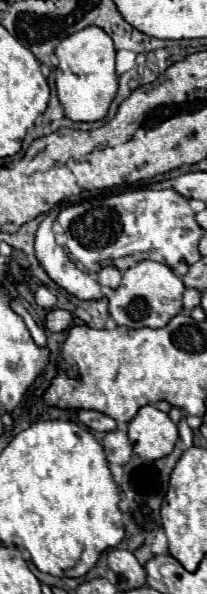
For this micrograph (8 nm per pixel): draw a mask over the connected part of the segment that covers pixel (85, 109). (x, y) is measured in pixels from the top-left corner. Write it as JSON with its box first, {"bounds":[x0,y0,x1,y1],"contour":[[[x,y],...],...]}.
{"bounds":[55,26,117,122],"contour":[[[89,26],[71,34],[69,38],[63,38],[55,54],[59,58],[55,70],[55,84],[57,84],[57,96],[63,106],[65,118],[73,122],[103,120],[117,92],[113,40],[101,28]]]}

